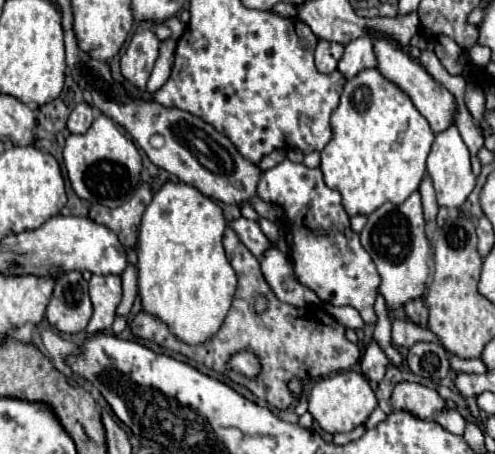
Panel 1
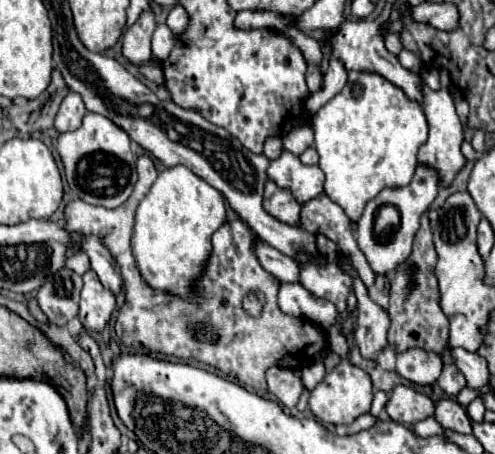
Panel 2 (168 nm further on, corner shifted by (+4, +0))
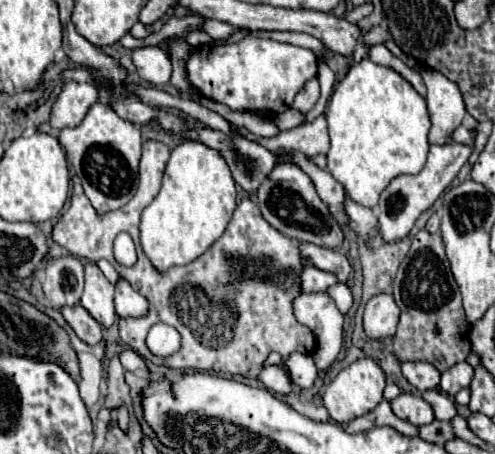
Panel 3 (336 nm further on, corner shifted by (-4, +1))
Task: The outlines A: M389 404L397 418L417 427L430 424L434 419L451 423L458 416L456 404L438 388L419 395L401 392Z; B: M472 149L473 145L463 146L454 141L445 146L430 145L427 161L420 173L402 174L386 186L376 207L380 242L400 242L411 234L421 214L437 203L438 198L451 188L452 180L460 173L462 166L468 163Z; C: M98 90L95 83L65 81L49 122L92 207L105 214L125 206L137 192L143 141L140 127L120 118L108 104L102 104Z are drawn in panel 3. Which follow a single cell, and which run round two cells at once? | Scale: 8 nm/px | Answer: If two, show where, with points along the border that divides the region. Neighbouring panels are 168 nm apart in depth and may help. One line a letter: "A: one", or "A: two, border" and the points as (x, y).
A: two, border (420, 395), (429, 403), (435, 418)
B: one
C: two, border (98, 101), (74, 127), (63, 127), (55, 132)

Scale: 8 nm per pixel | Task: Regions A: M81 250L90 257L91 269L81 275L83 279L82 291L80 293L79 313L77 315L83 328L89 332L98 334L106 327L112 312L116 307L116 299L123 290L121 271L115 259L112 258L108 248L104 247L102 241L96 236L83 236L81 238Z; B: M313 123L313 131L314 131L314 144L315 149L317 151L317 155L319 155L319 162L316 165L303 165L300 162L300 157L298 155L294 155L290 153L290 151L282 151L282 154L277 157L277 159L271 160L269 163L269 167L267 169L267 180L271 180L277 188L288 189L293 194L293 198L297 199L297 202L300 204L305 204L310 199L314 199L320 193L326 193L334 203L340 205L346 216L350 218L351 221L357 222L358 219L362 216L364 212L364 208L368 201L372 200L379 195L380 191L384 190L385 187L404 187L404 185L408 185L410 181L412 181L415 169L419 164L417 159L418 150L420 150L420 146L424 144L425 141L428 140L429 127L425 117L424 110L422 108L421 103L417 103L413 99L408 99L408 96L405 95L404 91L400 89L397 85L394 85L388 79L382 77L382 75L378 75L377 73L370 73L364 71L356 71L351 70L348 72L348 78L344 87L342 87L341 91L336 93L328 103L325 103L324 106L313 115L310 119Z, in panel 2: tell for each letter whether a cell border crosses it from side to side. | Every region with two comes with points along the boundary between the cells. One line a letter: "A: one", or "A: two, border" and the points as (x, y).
A: two, border (91, 269), (95, 272), (101, 284), (114, 296)
B: two, border (317, 164), (324, 176), (323, 191)

